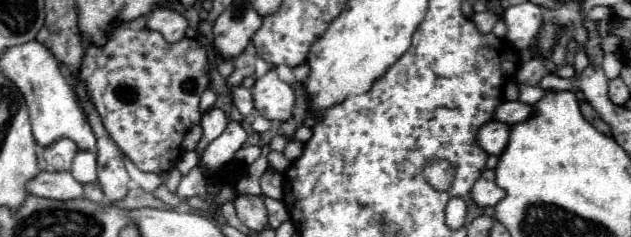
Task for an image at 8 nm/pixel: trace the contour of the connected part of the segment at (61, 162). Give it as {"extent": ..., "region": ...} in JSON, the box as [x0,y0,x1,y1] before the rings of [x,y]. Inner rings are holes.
{"extent":[44,139,78,171],"region":[[[60,139],[56,143],[52,143],[50,147],[44,149],[44,159],[46,159],[46,169],[48,171],[70,171],[72,159],[78,153],[76,143],[72,143],[70,139]]]}

